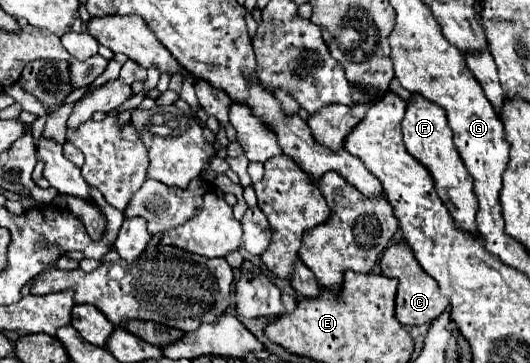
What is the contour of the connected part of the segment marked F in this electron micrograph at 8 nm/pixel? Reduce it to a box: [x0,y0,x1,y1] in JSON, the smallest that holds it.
[402,95,478,235]

